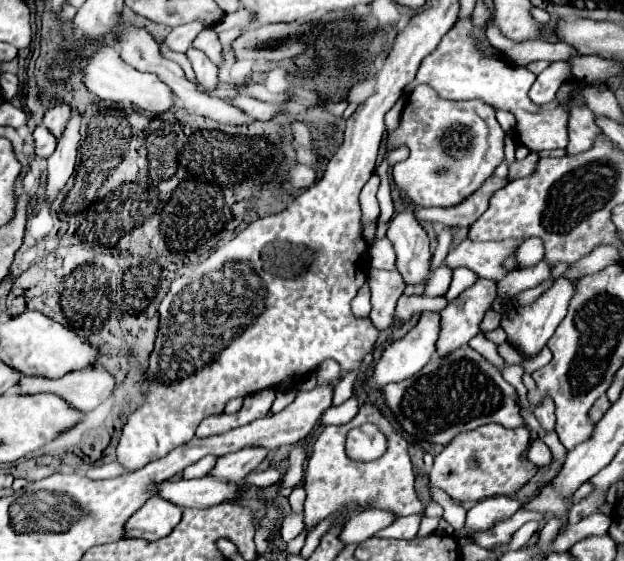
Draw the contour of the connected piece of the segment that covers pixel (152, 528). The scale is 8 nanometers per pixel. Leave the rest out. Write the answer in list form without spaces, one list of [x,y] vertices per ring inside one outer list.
[[[148,499],[128,523],[124,523],[126,539],[156,541],[166,537],[180,521],[182,509],[164,499]]]

